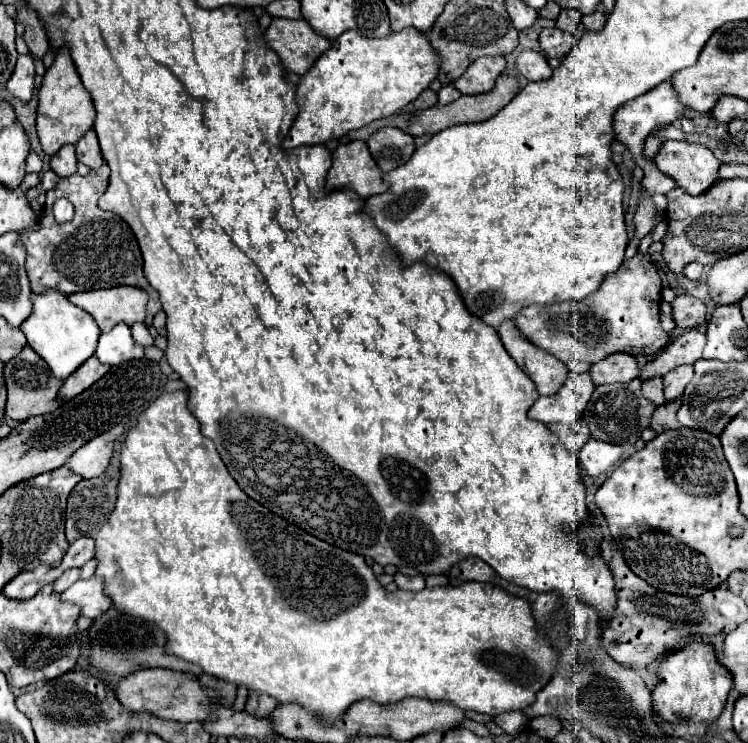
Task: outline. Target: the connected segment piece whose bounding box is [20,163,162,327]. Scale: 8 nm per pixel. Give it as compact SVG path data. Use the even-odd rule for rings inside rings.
M104 163L100 169L90 169L88 175L74 173L70 177L62 177L58 185L46 193L46 205L36 227L20 233L20 239L26 247L26 273L32 285L32 293L36 295L48 289L56 289L64 295L120 285L144 289L148 293L144 325L150 327L154 315L162 309L162 305L158 293L150 287L142 273L142 253L136 237L128 223L124 223L118 215L106 213L98 207L98 197L106 191L108 177L110 167ZM58 197L66 197L76 209L74 219L64 225L56 225L52 217L52 205Z

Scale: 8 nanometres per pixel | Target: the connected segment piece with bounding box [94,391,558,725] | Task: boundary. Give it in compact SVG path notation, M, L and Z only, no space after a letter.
M188 391L162 393L156 401L148 405L148 409L138 417L136 425L130 427L130 431L126 433L120 451L120 481L116 507L96 537L94 559L98 561L96 575L104 579L104 591L112 599L112 605L132 617L146 619L152 625L160 627L160 631L164 631L166 635L166 651L188 663L200 665L202 671L212 677L234 683L236 687L246 687L248 691L266 693L274 697L280 705L296 703L312 711L320 721L328 725L334 725L348 711L350 705L362 699L374 701L378 705L392 705L400 703L406 697L426 697L432 701L450 701L460 709L470 709L492 717L514 709L526 709L534 703L536 693L550 681L552 669L558 659L556 651L544 639L536 639L534 617L530 605L524 599L512 597L490 583L462 583L458 587L434 587L422 589L418 593L398 589L394 591L394 595L388 595L388 591L378 583L362 555L344 549L336 551L336 547L316 539L306 531L300 531L296 525L286 523L282 517L252 501L230 477L214 443L200 433L196 417L188 411Z

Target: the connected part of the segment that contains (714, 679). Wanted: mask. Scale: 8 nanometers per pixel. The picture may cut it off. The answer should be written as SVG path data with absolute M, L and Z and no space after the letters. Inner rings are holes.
M692 641L672 651L660 661L658 667L658 685L652 689L654 711L664 721L678 721L682 717L698 717L712 723L720 717L728 691L732 689L732 675L718 661L716 649L712 643Z

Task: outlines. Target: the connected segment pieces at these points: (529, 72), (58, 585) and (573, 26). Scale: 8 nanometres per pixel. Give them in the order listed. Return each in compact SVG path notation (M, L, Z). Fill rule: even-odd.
M524 49L516 59L516 71L528 81L542 81L552 75L546 57L534 49Z
M68 569L66 573L62 573L62 575L54 581L54 589L56 589L56 593L66 591L74 581L78 581L78 575L80 575L78 569Z
M564 9L560 13L560 17L556 19L556 27L562 29L562 31L568 31L568 33L574 33L582 23L582 13L580 11L574 11L574 9Z

